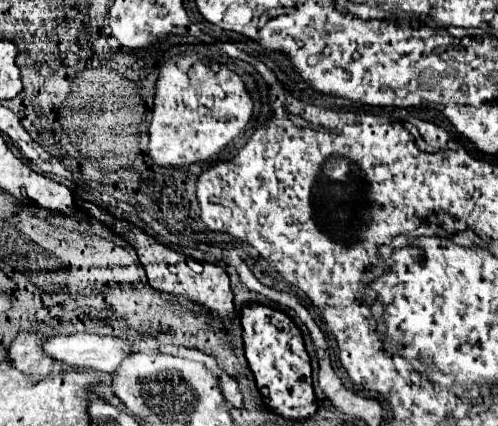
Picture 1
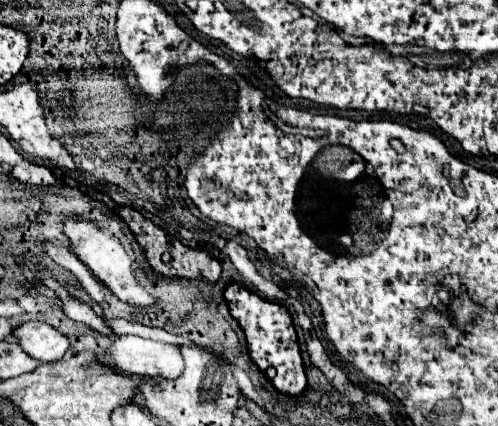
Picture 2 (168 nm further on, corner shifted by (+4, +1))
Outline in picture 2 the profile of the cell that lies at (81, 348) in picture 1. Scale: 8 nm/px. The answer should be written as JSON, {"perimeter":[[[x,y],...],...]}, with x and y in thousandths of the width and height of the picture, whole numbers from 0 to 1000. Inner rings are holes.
{"perimeter":[[[269,786],[233,791],[221,819],[221,857],[229,871],[281,885],[353,890],[369,871],[369,843],[357,810],[285,796]]]}

